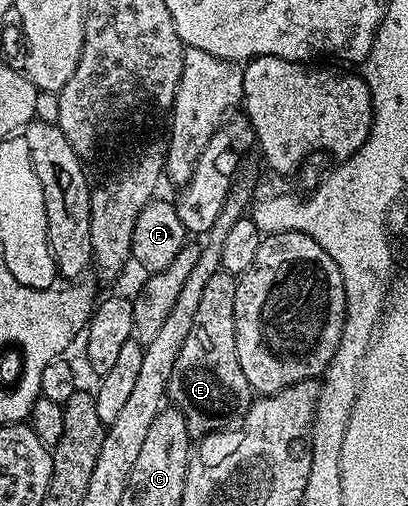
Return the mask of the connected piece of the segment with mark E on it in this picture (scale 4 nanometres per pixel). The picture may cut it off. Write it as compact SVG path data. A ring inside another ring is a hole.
M216 271L207 280L191 333L175 357L175 369L169 382L168 402L183 413L190 436L204 437L212 431L228 428L236 415L244 416L255 392L239 365L239 349L235 345L235 289L237 279Z

